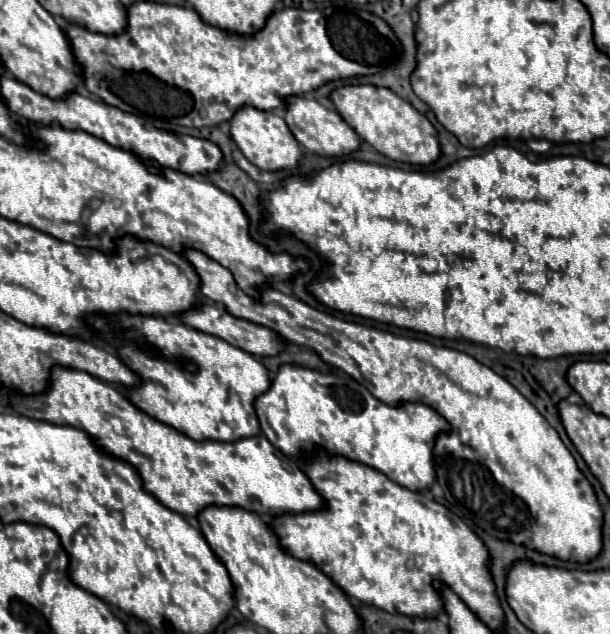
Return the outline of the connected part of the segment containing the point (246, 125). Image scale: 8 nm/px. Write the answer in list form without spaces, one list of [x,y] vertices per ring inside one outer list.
[[[243,107],[231,119],[231,137],[241,149],[241,153],[259,169],[265,171],[281,171],[281,169],[295,169],[301,163],[303,151],[291,129],[287,127],[285,119],[275,111],[261,111],[257,107]]]

